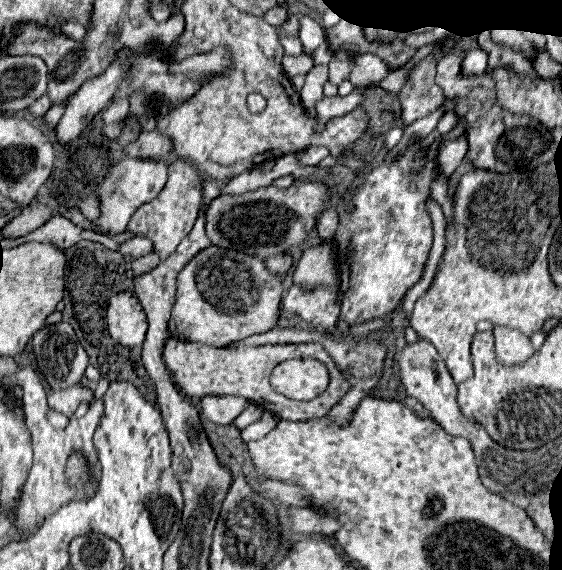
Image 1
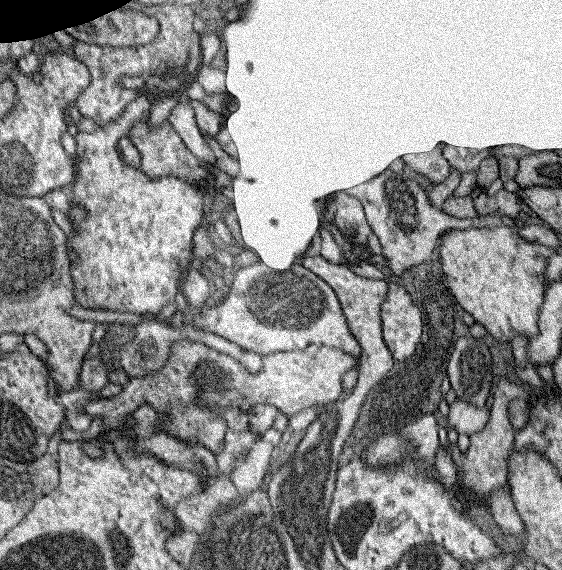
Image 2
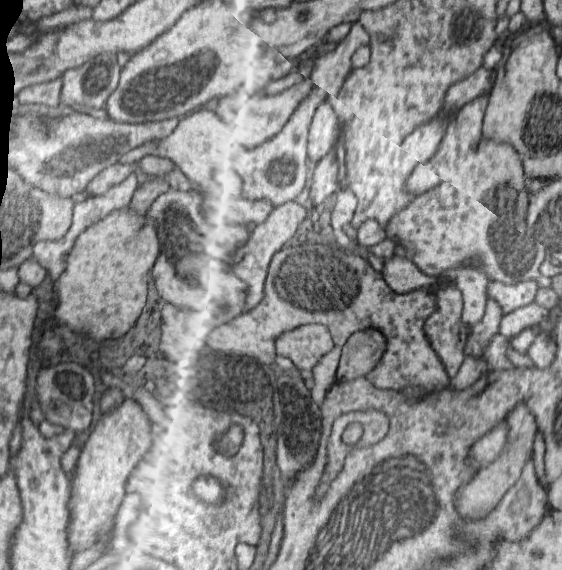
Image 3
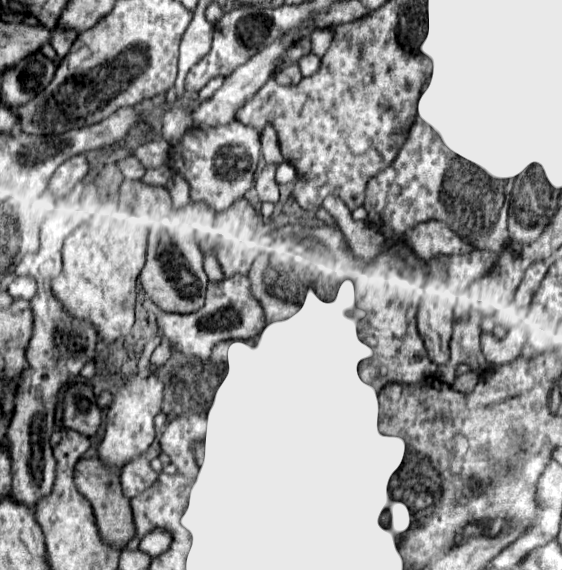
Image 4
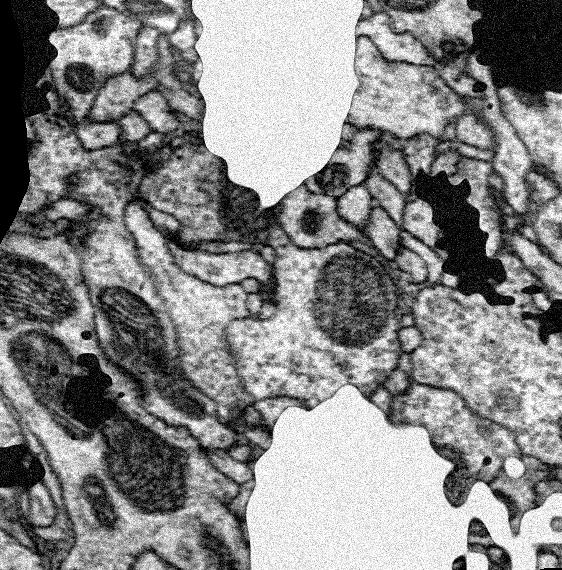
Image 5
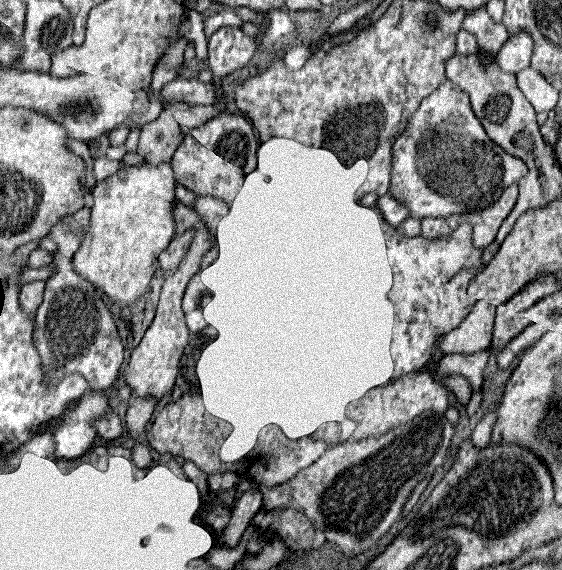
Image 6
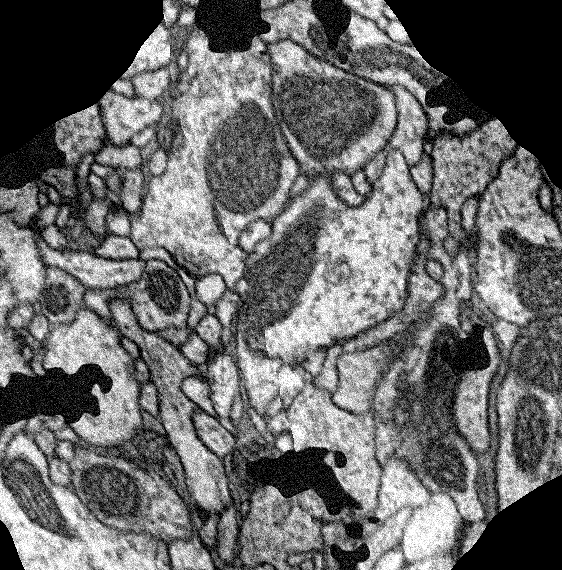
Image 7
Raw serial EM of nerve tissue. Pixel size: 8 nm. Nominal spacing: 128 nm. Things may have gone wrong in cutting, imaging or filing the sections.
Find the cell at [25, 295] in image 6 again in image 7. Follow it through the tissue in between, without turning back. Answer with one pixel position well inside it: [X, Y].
[60, 469]

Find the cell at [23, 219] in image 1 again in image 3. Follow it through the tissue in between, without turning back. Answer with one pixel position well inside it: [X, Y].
[146, 196]

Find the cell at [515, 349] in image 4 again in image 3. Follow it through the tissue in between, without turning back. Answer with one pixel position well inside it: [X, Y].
[497, 358]

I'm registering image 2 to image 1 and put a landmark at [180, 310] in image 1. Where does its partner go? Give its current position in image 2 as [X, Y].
[346, 321]

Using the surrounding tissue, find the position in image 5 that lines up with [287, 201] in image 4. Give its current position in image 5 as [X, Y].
[419, 294]

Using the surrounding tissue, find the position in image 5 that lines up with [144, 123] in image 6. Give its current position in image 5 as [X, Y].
[500, 118]

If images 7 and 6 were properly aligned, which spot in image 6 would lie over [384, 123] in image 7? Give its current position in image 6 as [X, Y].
[480, 196]

